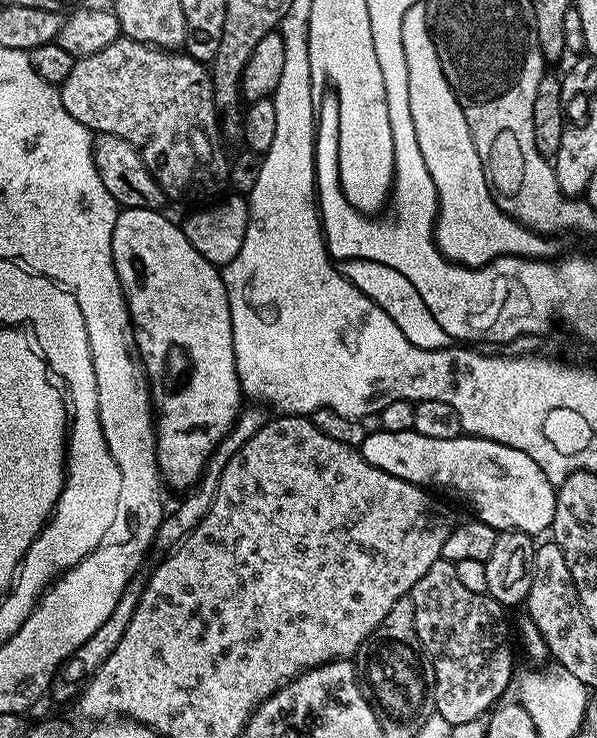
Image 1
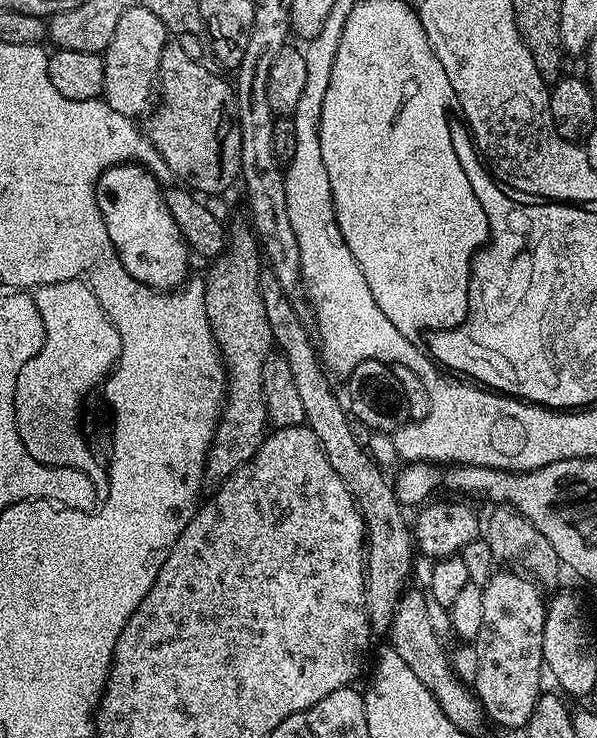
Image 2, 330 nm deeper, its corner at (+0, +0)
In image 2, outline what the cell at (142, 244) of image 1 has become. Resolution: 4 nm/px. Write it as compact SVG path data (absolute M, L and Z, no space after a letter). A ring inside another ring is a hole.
M116 164L100 175L100 181L96 183L96 201L98 210L102 210L102 222L106 222L106 234L110 234L110 242L128 273L149 288L176 290L189 279L190 249L166 206L164 192L156 180L159 180L157 173L148 171L142 164Z

